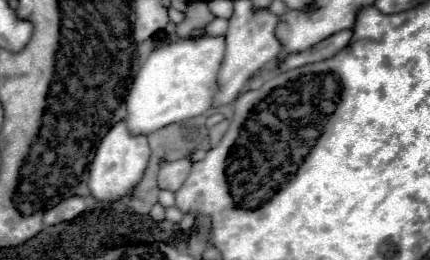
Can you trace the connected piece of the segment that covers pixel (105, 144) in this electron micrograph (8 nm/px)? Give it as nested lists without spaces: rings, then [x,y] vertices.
[[[117,123],[109,129],[109,133],[103,137],[95,151],[95,159],[89,169],[89,191],[91,197],[97,201],[117,201],[133,191],[133,187],[141,181],[145,167],[149,163],[149,143],[147,137],[133,137],[125,123]]]

